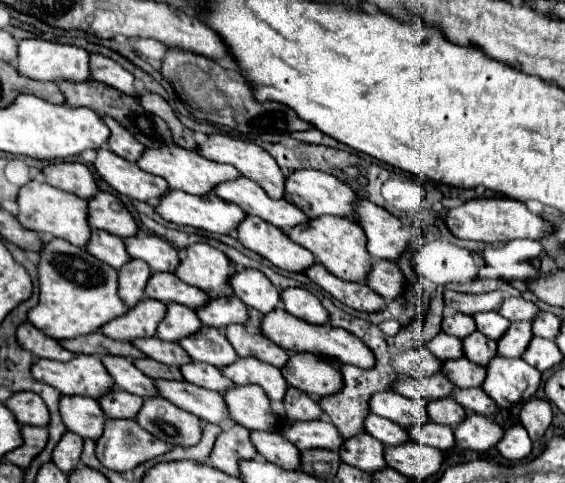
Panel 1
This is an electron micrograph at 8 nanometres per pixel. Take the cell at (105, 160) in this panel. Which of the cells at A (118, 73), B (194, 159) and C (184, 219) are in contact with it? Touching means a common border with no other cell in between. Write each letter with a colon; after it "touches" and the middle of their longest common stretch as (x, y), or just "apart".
A: apart
B: touches (153, 173)
C: touches (159, 197)

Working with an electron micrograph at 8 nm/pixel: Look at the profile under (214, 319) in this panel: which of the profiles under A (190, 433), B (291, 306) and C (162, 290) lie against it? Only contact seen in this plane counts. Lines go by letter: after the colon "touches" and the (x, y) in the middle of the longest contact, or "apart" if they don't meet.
A: apart
B: apart
C: touches (203, 304)

